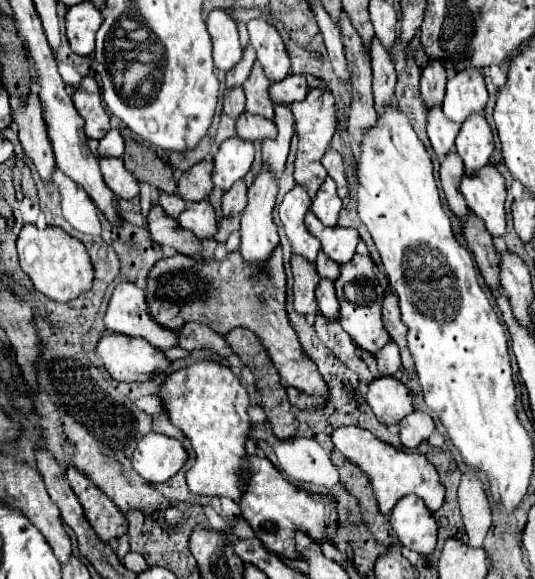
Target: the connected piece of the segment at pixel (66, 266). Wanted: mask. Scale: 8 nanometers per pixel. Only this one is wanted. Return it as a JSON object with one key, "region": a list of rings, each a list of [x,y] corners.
{"region":[[[25,225],[17,239],[17,251],[19,251],[19,263],[21,269],[29,275],[31,283],[39,293],[53,301],[71,301],[79,297],[83,291],[91,289],[93,281],[93,267],[89,261],[89,255],[83,247],[83,243],[71,235],[67,235],[59,227],[47,227],[37,229],[35,225]]]}

